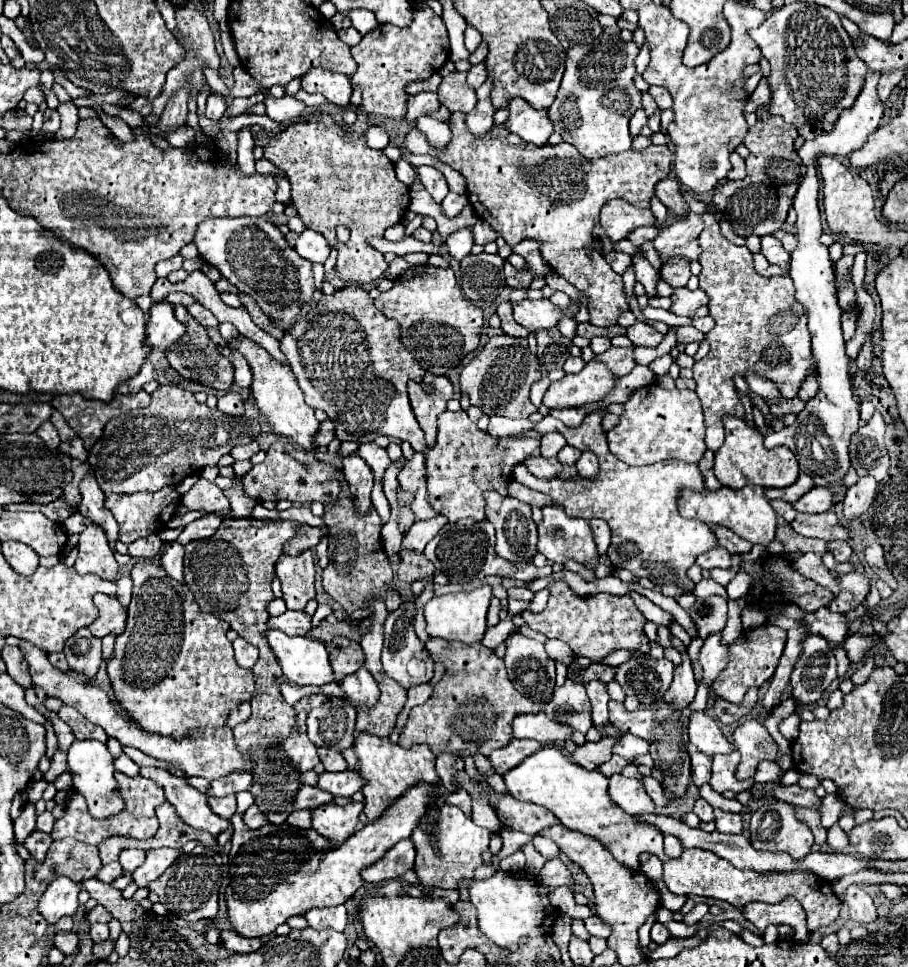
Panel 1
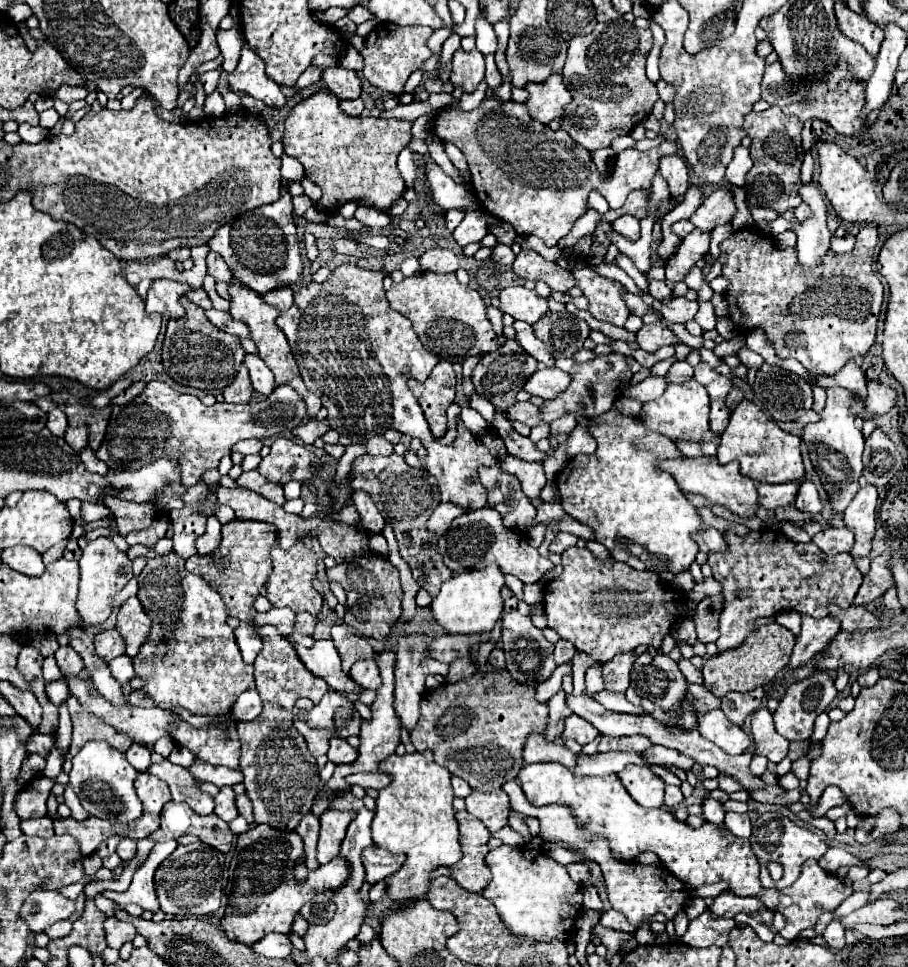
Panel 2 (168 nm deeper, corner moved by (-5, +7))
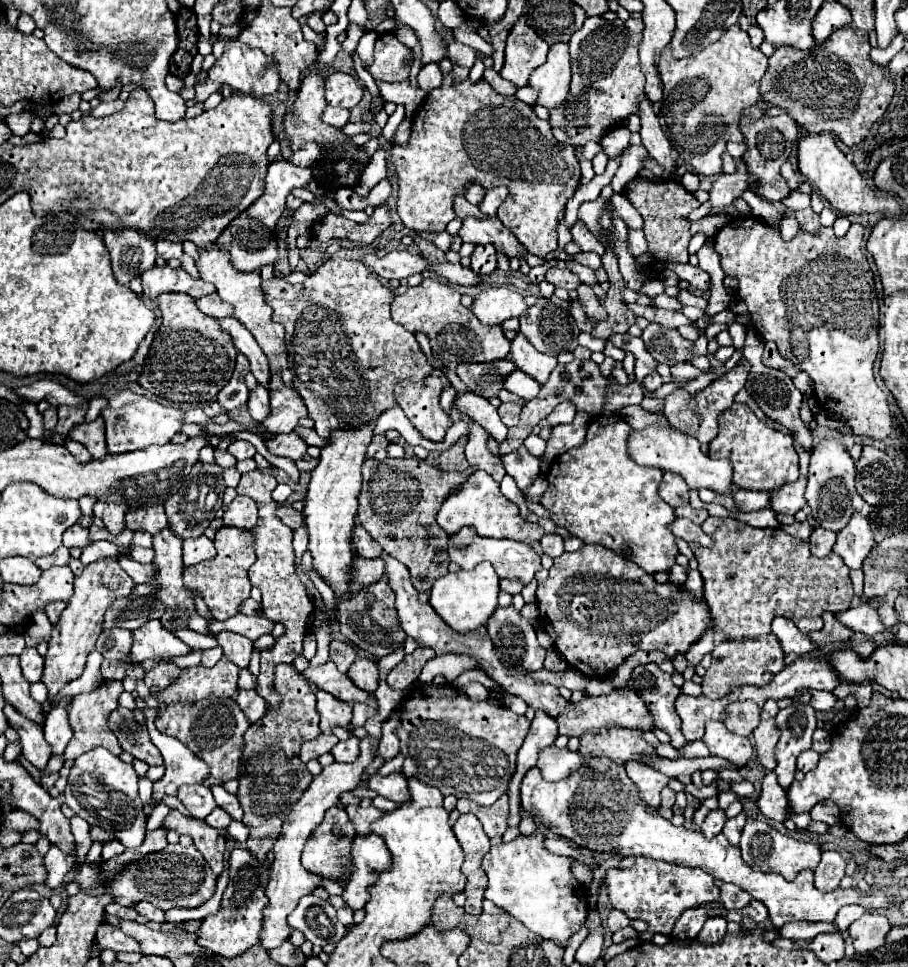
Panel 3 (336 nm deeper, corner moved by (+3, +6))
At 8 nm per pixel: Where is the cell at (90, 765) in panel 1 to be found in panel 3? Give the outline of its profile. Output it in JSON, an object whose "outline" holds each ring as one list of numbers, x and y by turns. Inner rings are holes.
{"outline":[[98,746,84,752,68,774,68,786,64,790,64,804,74,810,76,816,90,822,90,826,100,826,110,830,116,840,126,848,138,848,142,844,146,818,142,818,142,802,138,796,138,774,132,764,122,762,118,756,110,754,106,748]]}

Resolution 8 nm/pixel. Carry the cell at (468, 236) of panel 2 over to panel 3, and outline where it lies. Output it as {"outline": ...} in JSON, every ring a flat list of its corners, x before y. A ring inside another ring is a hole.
{"outline":[[442,232,442,234,428,234,428,238,430,238,430,240,432,240,440,250,444,250,444,252,450,250,452,240,454,240,454,236,448,234,448,232]]}

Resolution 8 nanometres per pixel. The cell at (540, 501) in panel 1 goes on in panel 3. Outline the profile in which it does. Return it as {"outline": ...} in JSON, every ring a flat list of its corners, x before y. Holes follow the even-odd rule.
{"outline":[[520,446,518,450,514,450,510,454,504,454,502,464,504,464,506,474,516,480,516,484,522,492,528,486,532,486,532,482,536,480,538,472,540,472,540,460,536,456,532,456,524,446]]}

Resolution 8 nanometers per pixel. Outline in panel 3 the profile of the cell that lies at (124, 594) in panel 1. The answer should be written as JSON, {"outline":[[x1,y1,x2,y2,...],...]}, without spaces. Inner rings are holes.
{"outline":[[135,546,130,554,130,557,142,564,148,564,152,562,154,554,155,552,153,548]]}

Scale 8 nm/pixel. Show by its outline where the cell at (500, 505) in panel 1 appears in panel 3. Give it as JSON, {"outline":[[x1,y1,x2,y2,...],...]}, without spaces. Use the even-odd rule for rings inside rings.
{"outline":[[470,424,468,444,466,444,466,460,470,462,470,466,488,472,496,482,500,482,506,476,506,472,502,468,500,458,488,452,486,438,488,438,488,434,486,434,486,430,482,430,482,426]]}

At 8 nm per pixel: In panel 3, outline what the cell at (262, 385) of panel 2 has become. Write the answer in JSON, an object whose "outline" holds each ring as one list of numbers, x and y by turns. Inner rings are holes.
{"outline":[[256,384,254,390,250,390,250,398,248,398,248,412,252,414,252,418,258,422,262,418,266,418,266,414,270,412,270,398,268,398,268,390,262,384]]}

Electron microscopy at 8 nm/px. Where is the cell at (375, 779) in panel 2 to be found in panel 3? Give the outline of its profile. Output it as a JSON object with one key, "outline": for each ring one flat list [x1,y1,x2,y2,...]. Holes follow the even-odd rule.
{"outline":[[372,774,368,778,368,788,374,790,378,796,384,796,396,804,402,804,406,802,406,798,410,798,404,774,390,774,390,776]]}

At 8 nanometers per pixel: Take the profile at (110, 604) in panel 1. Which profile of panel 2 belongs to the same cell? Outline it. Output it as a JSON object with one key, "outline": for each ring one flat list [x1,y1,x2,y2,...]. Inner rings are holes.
{"outline":[[130,597,120,607,116,631,126,641,126,655,128,657,138,655,140,647,146,643,146,637,150,635,150,625,152,625,152,621,146,615,146,611,142,609,142,603,138,601,138,597]]}

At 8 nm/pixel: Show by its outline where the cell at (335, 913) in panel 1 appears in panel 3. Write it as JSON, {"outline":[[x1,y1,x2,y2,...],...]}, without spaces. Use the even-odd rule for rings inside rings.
{"outline":[[314,894,300,898,296,910,288,916,288,924,318,946,336,944,346,934,346,928,336,918,334,906]]}

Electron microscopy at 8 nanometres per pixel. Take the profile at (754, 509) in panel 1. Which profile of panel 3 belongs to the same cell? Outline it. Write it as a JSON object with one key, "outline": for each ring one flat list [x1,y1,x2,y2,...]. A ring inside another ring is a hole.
{"outline":[[650,426,646,430,636,430,630,436,628,452,634,458,634,462,640,464,640,466,652,466,652,468,660,468,664,472,680,474,686,480,688,488,694,488,694,490,710,488,716,494,732,494,734,492,730,460,726,460,726,458,714,460,714,458,702,454,696,438,686,436,678,430,668,430,668,428,660,428,660,426]]}

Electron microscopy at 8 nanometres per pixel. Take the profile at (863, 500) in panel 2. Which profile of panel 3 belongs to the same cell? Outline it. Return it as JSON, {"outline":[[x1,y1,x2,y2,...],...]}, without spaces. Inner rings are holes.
{"outline":[[856,510,846,528,838,532,834,552,844,560,848,568,862,568,864,558,874,546,870,522]]}

